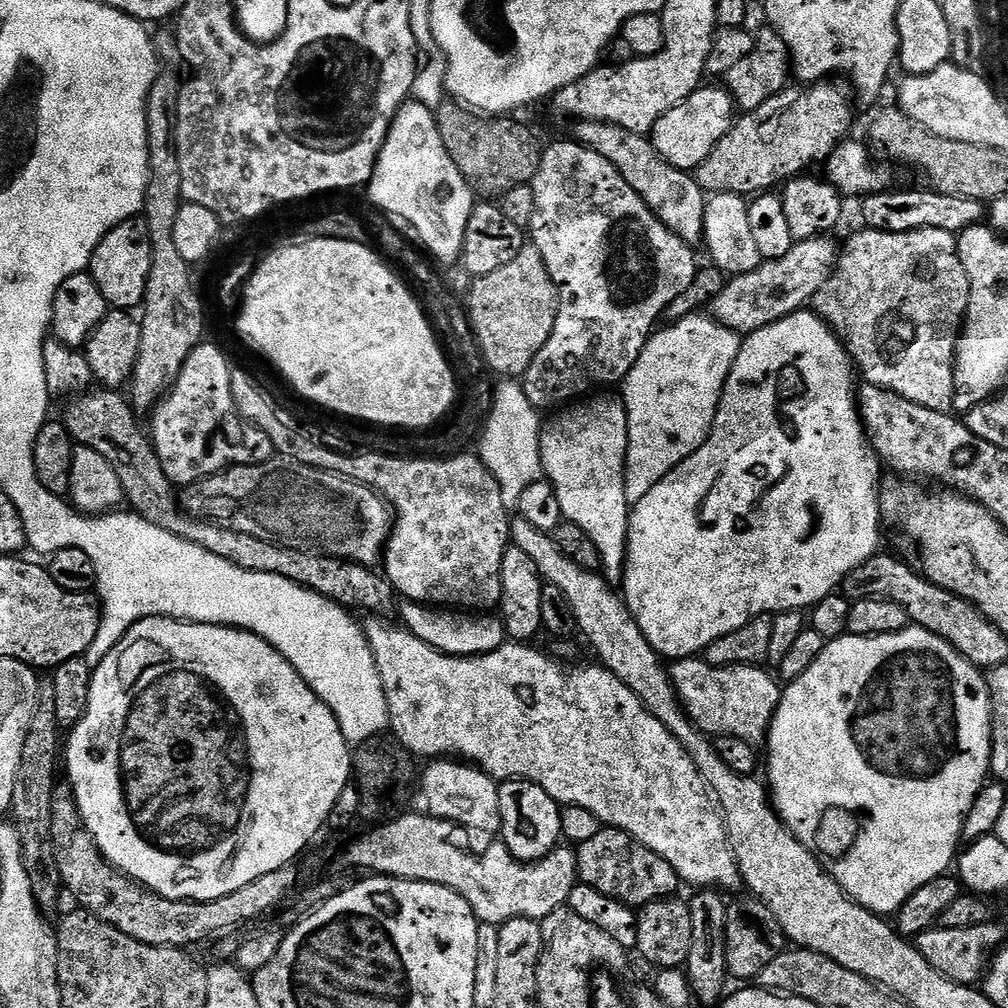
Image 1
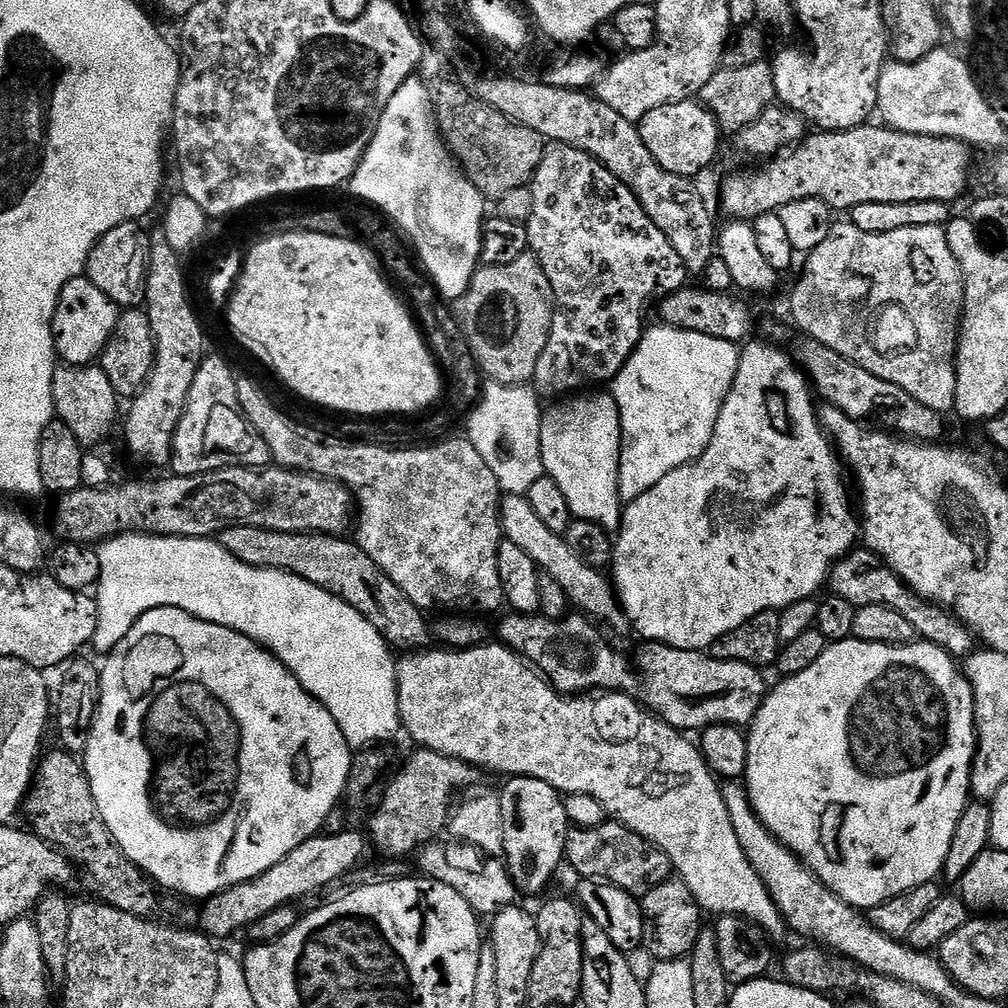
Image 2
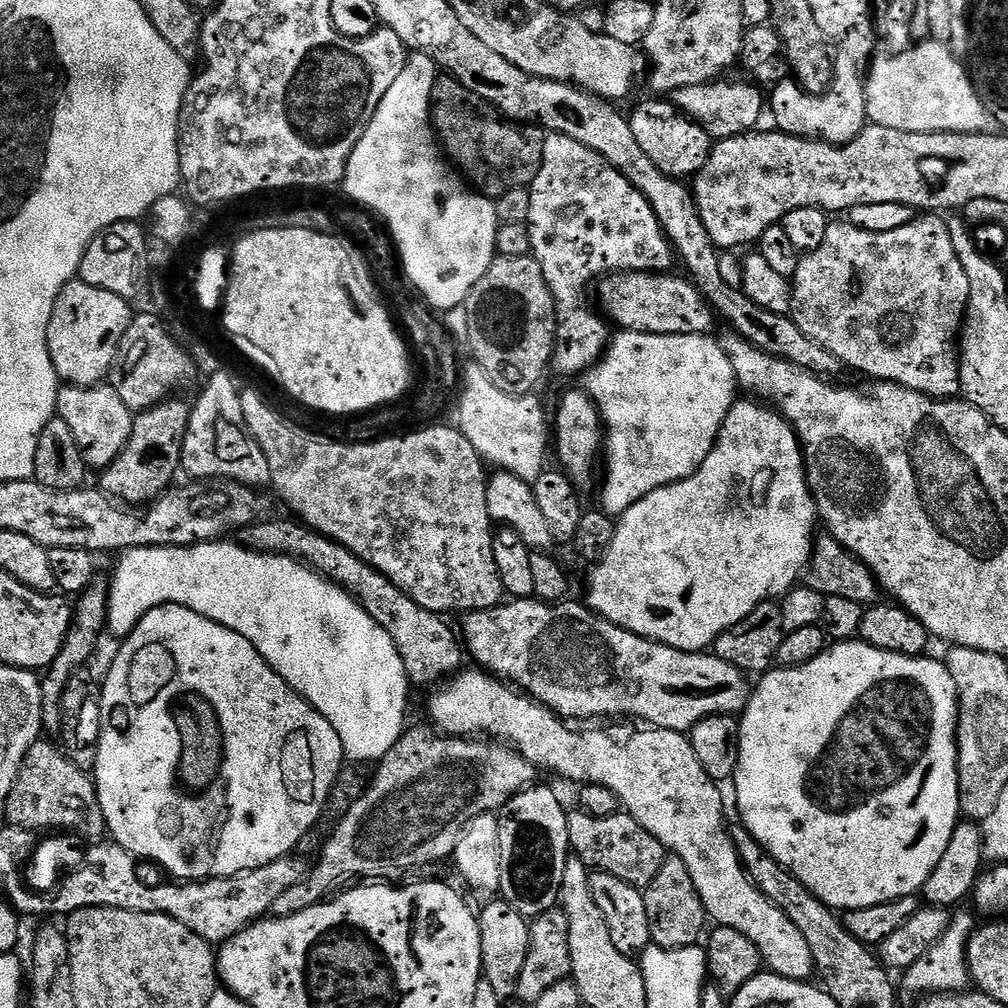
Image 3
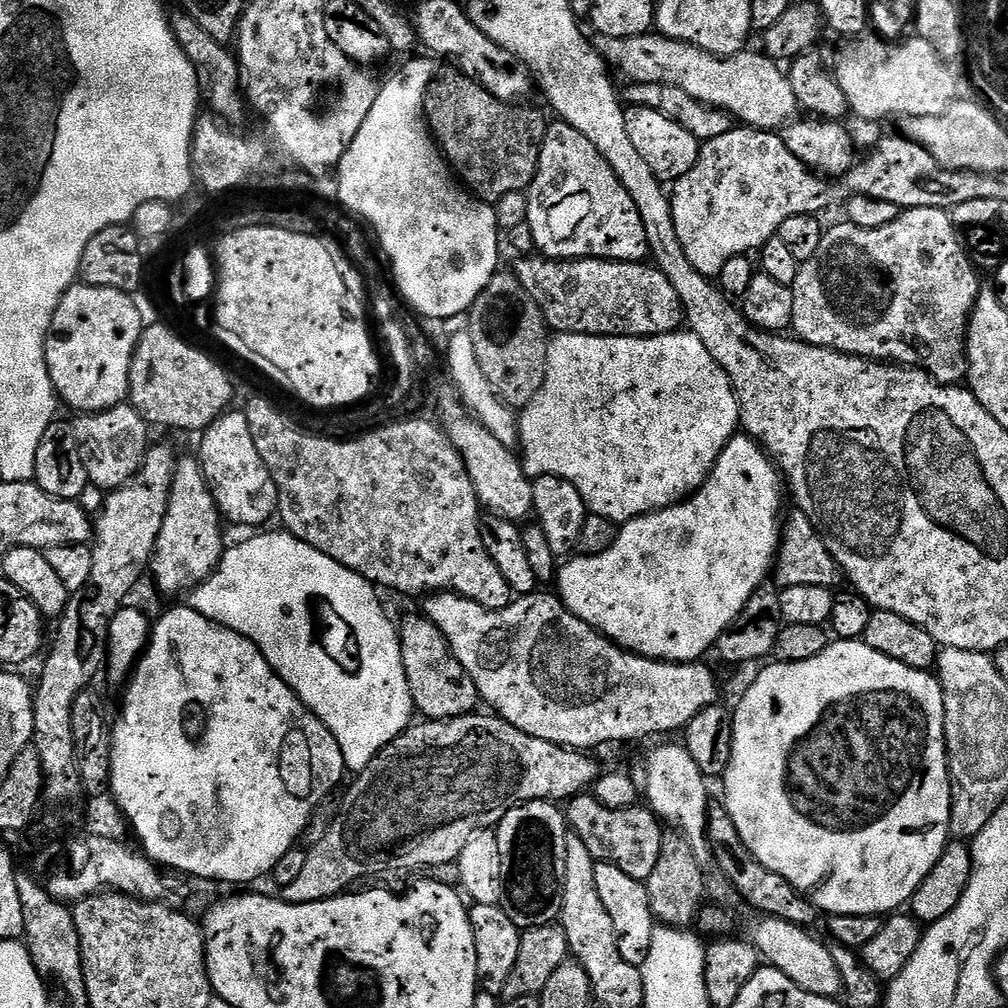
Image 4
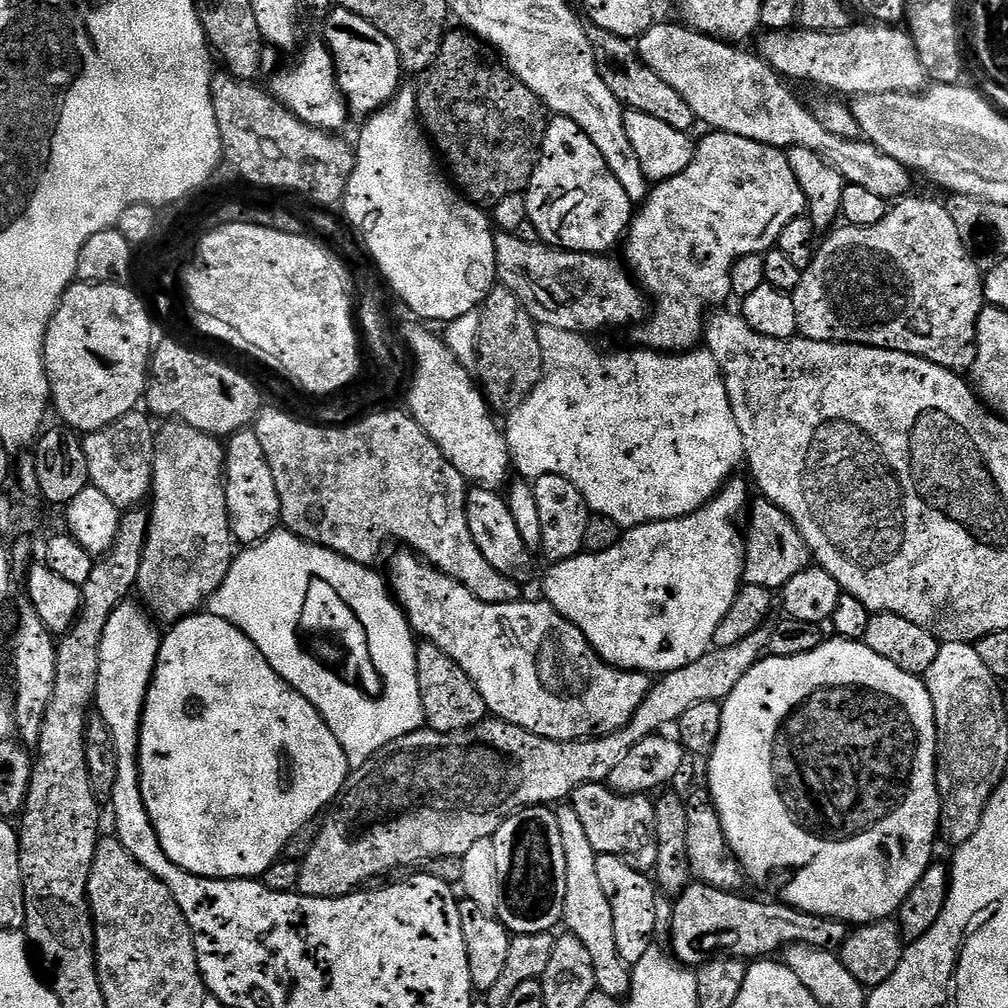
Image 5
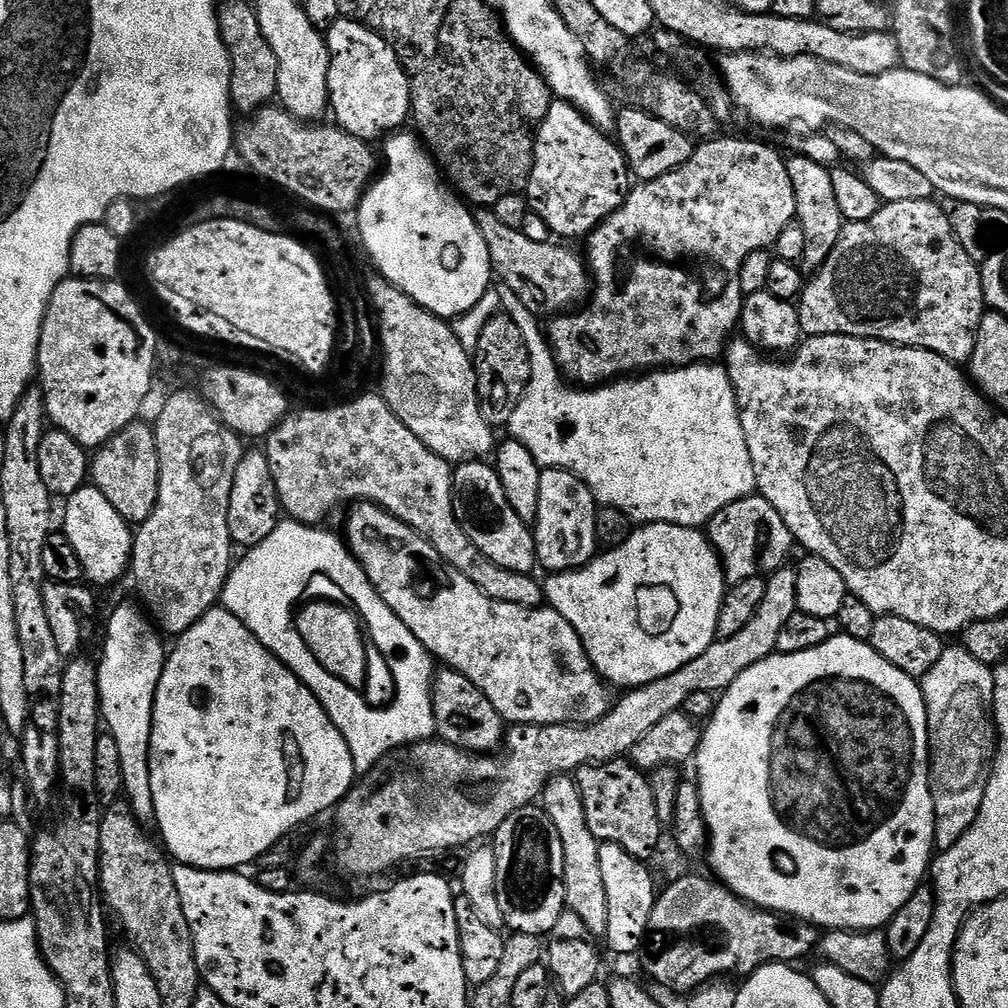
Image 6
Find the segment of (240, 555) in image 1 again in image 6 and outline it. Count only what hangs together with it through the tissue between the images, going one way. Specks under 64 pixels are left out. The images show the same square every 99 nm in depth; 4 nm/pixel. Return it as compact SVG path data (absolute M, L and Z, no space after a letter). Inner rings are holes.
M441 667L432 678L432 709L436 723L435 735L460 748L464 752L492 754L503 745L506 735L506 722L490 706L490 698L466 674L458 674L452 668Z

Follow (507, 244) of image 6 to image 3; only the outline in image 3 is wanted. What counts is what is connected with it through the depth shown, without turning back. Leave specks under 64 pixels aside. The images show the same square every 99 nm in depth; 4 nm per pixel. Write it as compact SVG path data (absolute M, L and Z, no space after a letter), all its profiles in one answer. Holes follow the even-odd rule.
M625 272L603 277L598 284L599 311L617 329L626 332L663 336L709 335L713 331L711 328L718 323L718 316L711 304L691 279L672 275L662 272Z

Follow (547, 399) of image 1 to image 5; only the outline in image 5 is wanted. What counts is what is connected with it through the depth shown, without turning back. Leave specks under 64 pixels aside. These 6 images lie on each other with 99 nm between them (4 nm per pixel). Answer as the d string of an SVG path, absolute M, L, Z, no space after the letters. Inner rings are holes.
M553 115L548 121L540 160L526 195L528 220L534 222L541 241L568 252L611 253L611 248L625 239L634 215L634 201L610 174L598 146L590 142L578 122L565 116Z

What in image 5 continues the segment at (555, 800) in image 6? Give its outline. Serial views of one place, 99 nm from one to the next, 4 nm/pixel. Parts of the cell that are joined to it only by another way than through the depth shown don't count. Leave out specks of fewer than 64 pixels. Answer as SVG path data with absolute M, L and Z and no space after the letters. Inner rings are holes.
M564 802L555 809L558 831L562 833L562 851L566 854L566 902L563 927L576 936L594 961L594 978L599 991L617 998L627 997L632 990L632 970L618 954L618 942L614 942L614 914L610 914L610 901L602 891L598 878L598 853L590 846L590 838L578 818L578 810Z

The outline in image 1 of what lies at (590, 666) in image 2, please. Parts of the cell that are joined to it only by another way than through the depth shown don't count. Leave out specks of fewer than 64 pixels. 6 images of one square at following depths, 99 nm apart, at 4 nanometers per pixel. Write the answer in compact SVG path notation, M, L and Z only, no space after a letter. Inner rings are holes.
M689 658L675 661L670 675L684 713L701 732L712 738L742 738L742 742L750 742L750 746L759 749L768 739L768 727L782 695L777 677L764 671L768 670L751 664L719 668L710 666L703 658Z

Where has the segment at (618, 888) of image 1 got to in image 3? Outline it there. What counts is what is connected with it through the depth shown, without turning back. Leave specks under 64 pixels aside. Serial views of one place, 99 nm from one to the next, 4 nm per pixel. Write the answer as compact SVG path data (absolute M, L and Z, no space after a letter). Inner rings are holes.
M583 810L575 811L568 812L568 847L571 855L576 856L592 872L614 874L614 878L622 878L622 882L641 890L654 882L658 870L662 870L666 850L662 842L650 834L650 830L643 828L623 810L606 817L598 817Z

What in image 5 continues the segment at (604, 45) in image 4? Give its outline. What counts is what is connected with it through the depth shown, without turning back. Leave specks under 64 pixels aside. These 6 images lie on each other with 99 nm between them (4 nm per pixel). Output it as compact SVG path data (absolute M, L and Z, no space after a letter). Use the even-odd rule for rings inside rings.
M653 23L652 28L635 41L636 54L662 82L674 86L674 90L686 98L701 125L709 124L709 129L738 134L771 148L810 150L837 168L847 183L871 190L886 201L895 202L909 195L913 175L906 165L890 158L890 154L867 139L847 140L830 134L830 130L814 118L811 107L787 88L785 77L759 55L752 53L751 56L740 49L743 47L705 36L683 23L660 23Z

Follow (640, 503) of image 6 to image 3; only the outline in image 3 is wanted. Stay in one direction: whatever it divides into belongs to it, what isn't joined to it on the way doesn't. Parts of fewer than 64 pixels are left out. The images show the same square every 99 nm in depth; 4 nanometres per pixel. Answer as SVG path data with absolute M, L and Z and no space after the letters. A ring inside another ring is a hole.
M617 331L603 358L584 373L582 383L583 391L596 403L604 421L606 439L602 456L606 464L608 460L608 469L602 472L604 489L600 500L604 503L603 511L613 518L630 510L646 494L690 478L706 462L706 454L710 454L726 414L730 414L738 399L734 366L730 366L730 358L726 358L719 339L711 335L663 336Z

